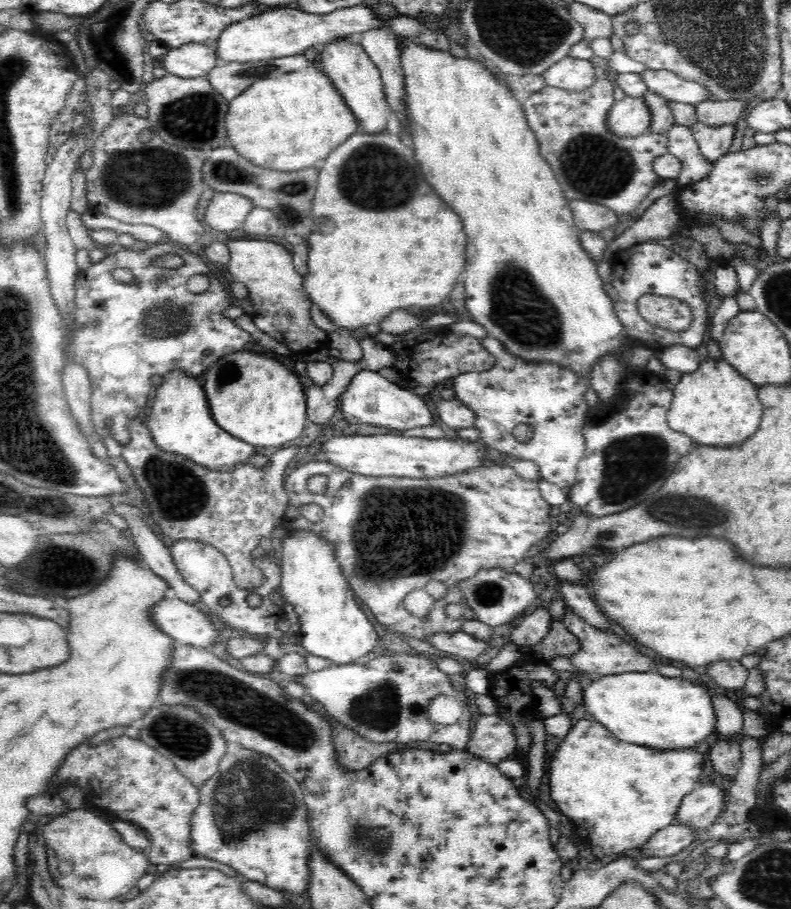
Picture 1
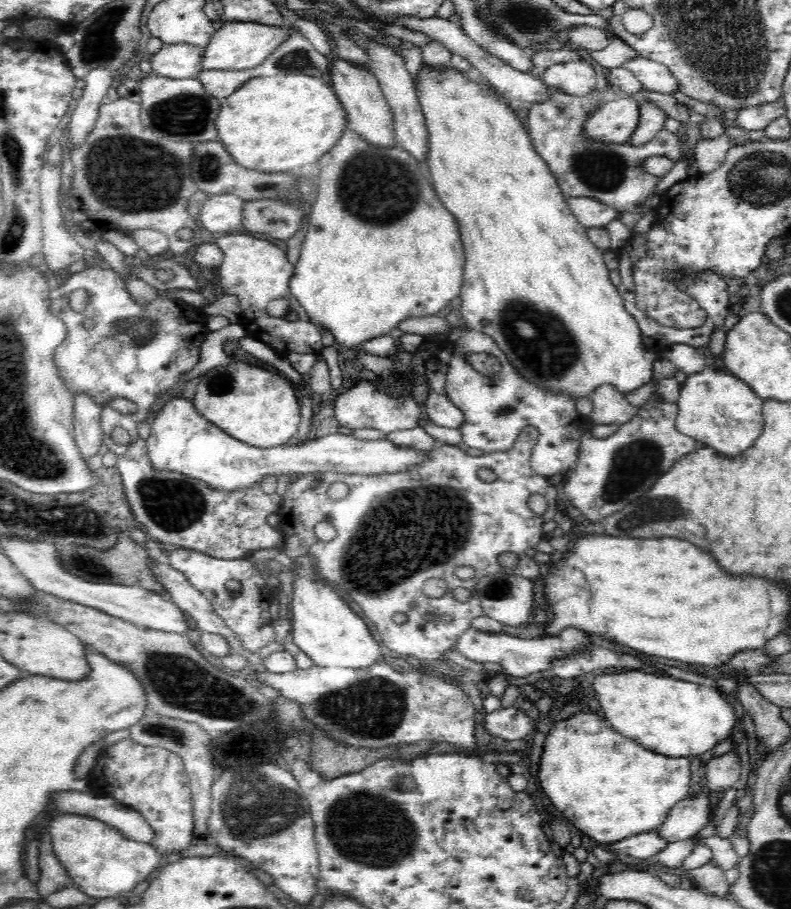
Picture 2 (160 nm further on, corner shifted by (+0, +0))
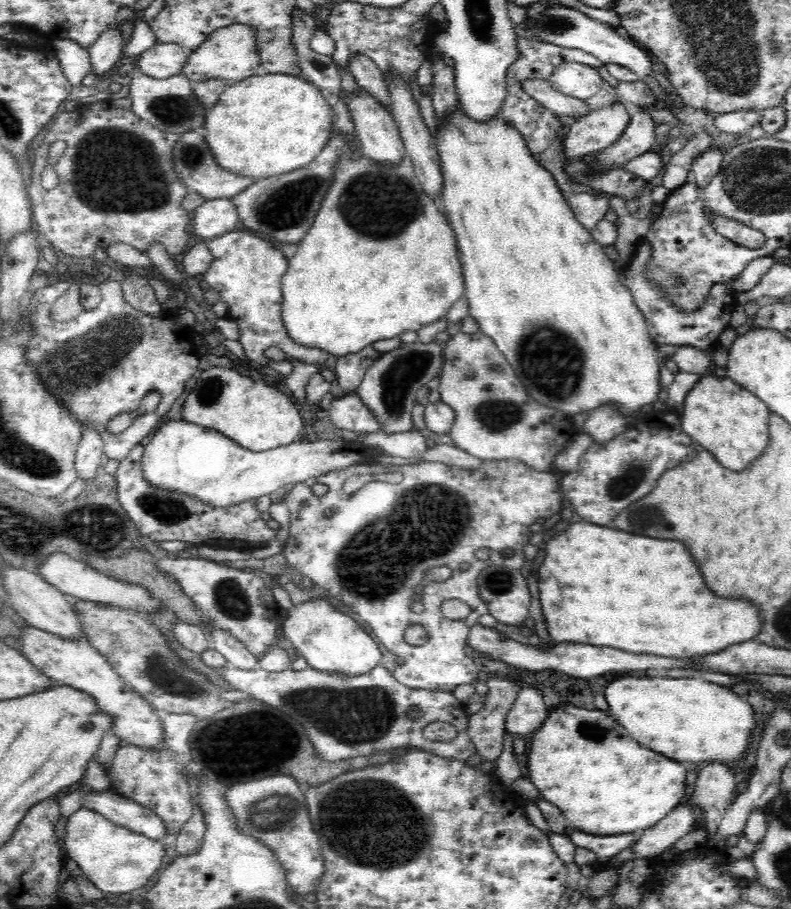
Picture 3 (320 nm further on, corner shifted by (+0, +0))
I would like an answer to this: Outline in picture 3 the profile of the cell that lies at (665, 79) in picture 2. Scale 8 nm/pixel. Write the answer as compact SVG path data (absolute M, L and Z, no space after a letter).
M546 1L532 3L526 6L528 12L527 29L532 32L533 38L538 41L555 44L566 48L576 48L583 50L599 58L606 66L618 64L638 74L638 76L648 76L652 74L653 62L647 51L642 50L642 46L632 45L632 39L620 29L610 27L606 22L600 22L576 10L569 8L562 3Z

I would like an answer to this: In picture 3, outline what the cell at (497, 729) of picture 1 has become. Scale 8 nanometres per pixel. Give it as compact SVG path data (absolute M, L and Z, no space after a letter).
M524 685L506 716L506 730L512 735L537 731L548 713L540 690Z

